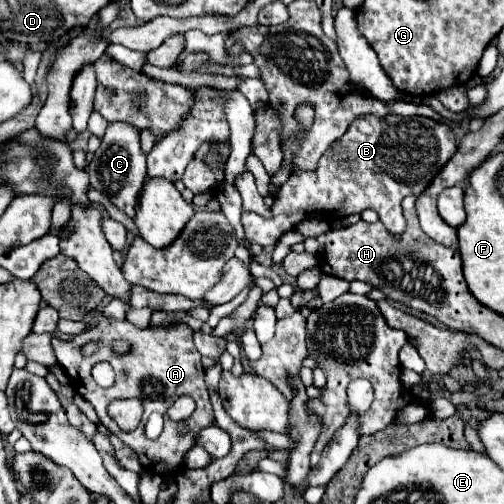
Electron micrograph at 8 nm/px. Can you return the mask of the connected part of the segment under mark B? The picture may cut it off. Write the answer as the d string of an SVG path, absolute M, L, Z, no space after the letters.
M362 115L358 117L342 139L334 141L334 145L322 155L316 171L298 171L294 173L278 191L278 197L272 205L272 219L262 219L256 213L244 212L241 216L242 227L246 231L246 239L258 245L276 245L276 241L298 223L306 219L322 219L322 217L348 217L354 213L362 213L366 209L374 209L390 233L402 233L406 229L406 221L402 215L402 199L406 195L416 195L426 191L432 179L440 173L442 165L456 153L454 133L448 125L440 121L432 121L428 117L374 117Z

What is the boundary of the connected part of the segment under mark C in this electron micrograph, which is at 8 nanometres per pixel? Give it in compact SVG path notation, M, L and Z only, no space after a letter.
M126 123L108 125L108 131L100 143L100 149L94 153L94 159L86 167L86 173L90 175L92 189L100 191L104 197L112 201L112 205L116 205L120 211L124 211L132 219L138 203L138 195L146 179L146 155L140 151L140 131Z

